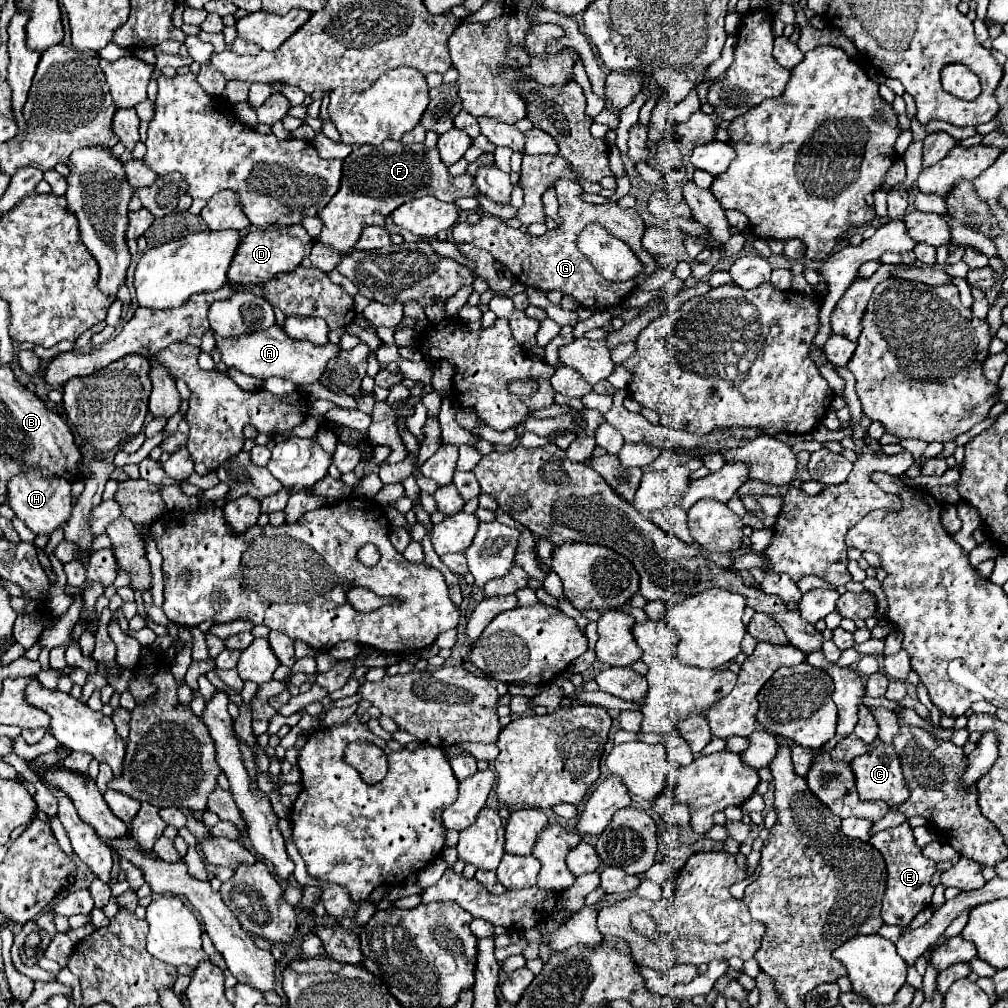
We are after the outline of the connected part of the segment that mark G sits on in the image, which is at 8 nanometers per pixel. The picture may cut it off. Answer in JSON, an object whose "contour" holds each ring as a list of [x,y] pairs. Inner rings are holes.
{"contour":[[[560,179],[556,183],[556,195],[558,195],[558,203],[560,203],[562,225],[558,225],[556,229],[546,231],[540,237],[534,237],[534,235],[524,233],[520,229],[506,227],[500,219],[482,217],[476,225],[470,225],[470,223],[458,223],[458,225],[454,225],[452,239],[456,243],[464,241],[464,243],[472,243],[472,245],[488,251],[494,257],[494,261],[498,261],[500,265],[504,265],[518,279],[518,283],[522,283],[526,287],[534,287],[534,289],[540,289],[544,293],[560,291],[562,295],[574,297],[578,301],[578,305],[582,305],[586,309],[594,309],[594,311],[606,311],[610,307],[618,307],[620,303],[626,301],[626,297],[644,279],[648,279],[652,273],[656,273],[658,259],[654,255],[650,255],[642,247],[644,219],[640,217],[640,213],[634,207],[632,209],[624,209],[616,201],[594,205],[594,203],[584,201],[582,193],[584,193],[584,189],[576,181]],[[588,223],[600,223],[610,235],[614,235],[620,241],[624,241],[626,245],[630,245],[630,249],[644,263],[644,271],[636,279],[630,279],[630,281],[624,281],[624,283],[604,281],[604,277],[600,277],[590,267],[590,263],[586,261],[586,257],[576,249],[576,239],[578,239],[578,235],[582,233],[582,229]]]}

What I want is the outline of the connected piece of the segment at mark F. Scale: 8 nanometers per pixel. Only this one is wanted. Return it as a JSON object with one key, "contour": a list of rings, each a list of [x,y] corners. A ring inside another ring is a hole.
{"contour":[[[400,141],[354,147],[354,151],[344,159],[338,193],[324,209],[318,211],[318,219],[324,223],[324,227],[316,241],[344,255],[356,245],[364,225],[384,225],[384,219],[410,199],[434,195],[444,201],[454,201],[458,197],[472,197],[476,193],[478,189],[472,177],[466,173],[452,177],[448,173],[448,167],[442,163],[438,149],[428,151],[422,143],[400,145]]]}

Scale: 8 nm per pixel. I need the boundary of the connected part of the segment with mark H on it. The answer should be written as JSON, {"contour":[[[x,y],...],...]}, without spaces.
{"contour":[[[24,469],[24,473],[12,477],[8,483],[8,505],[26,523],[34,535],[52,535],[56,529],[64,527],[72,513],[70,483],[64,479],[44,477],[38,469]]]}

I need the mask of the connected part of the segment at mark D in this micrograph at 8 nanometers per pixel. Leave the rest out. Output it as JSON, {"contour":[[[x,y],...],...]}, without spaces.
{"contour":[[[302,225],[278,227],[278,229],[264,229],[264,231],[250,231],[242,237],[232,265],[228,269],[228,281],[232,283],[260,283],[268,281],[276,273],[296,269],[310,253],[314,241]]]}

